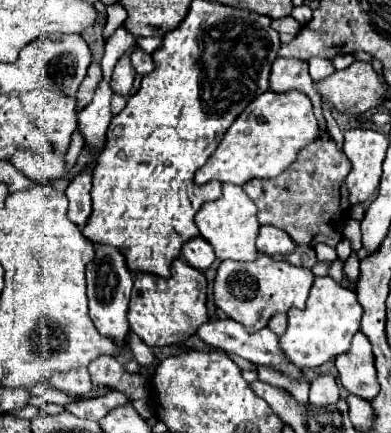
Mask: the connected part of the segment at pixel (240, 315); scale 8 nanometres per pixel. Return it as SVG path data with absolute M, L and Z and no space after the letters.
M258 255L254 261L222 261L214 279L214 301L228 317L246 327L248 333L264 329L272 315L286 313L290 307L304 307L314 275L310 269L294 267L288 261L274 261L268 255Z

